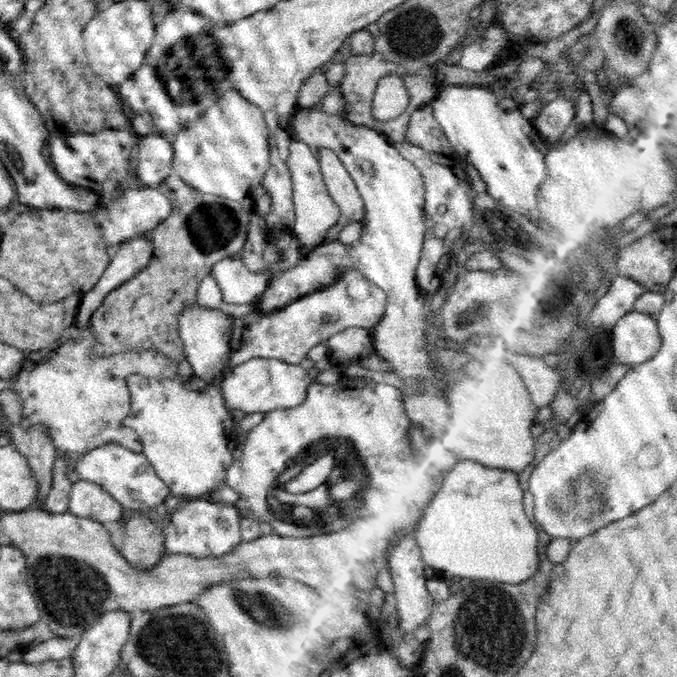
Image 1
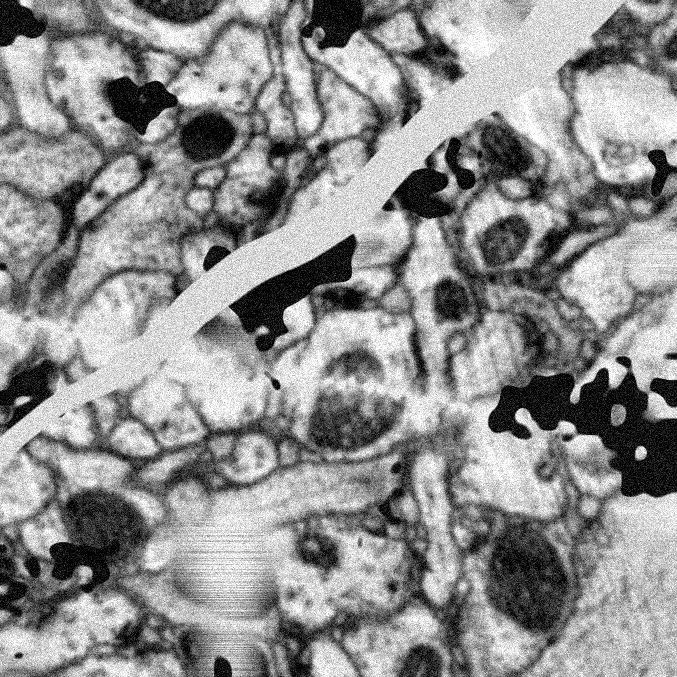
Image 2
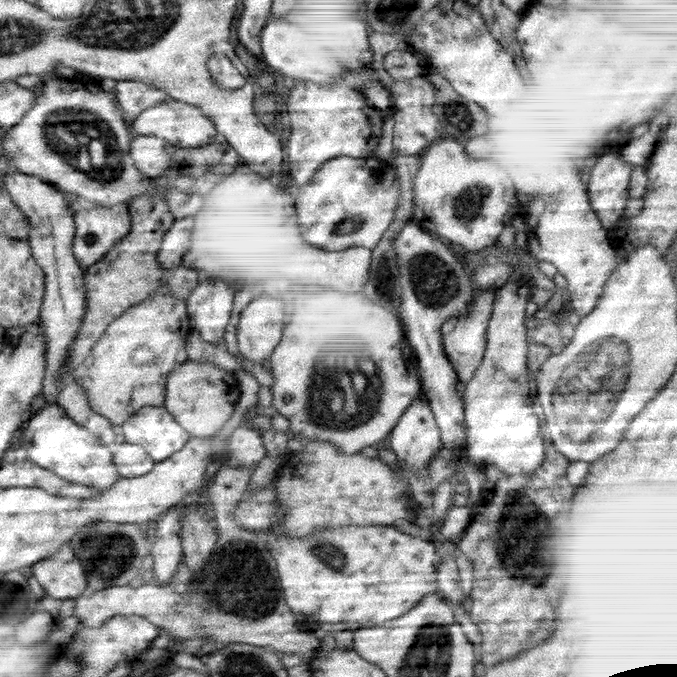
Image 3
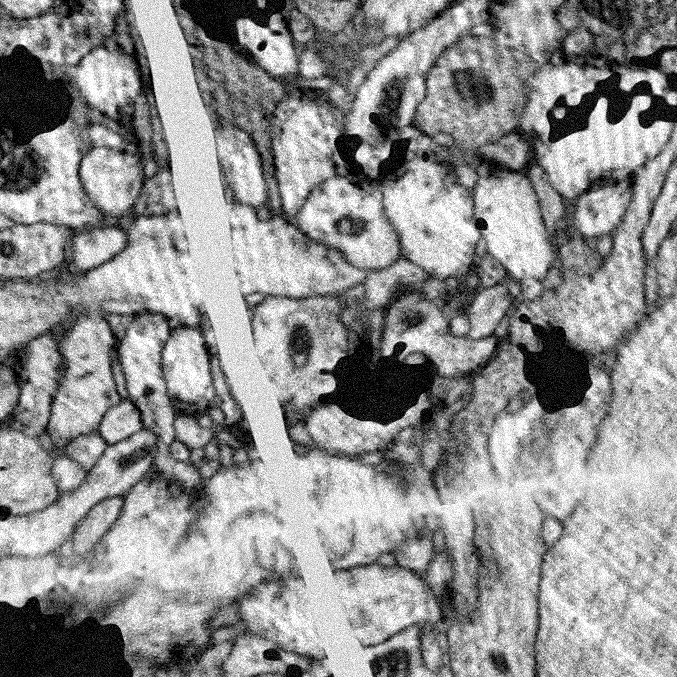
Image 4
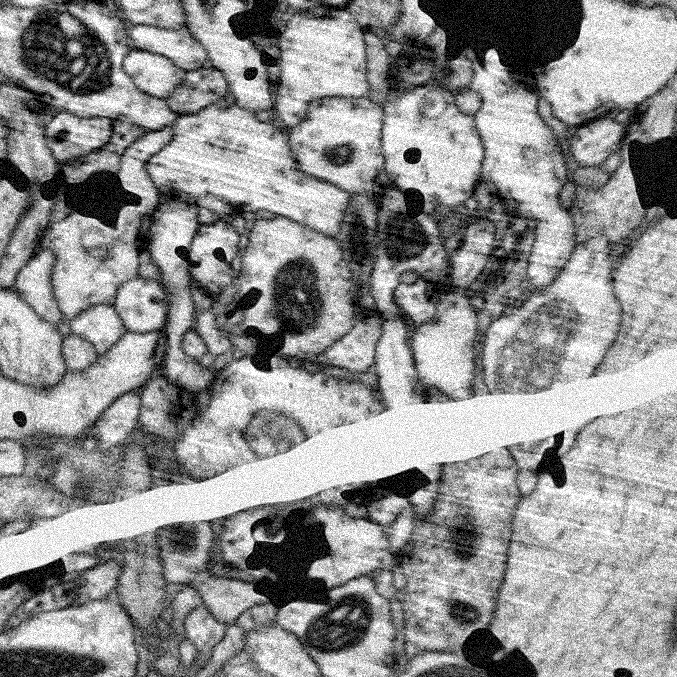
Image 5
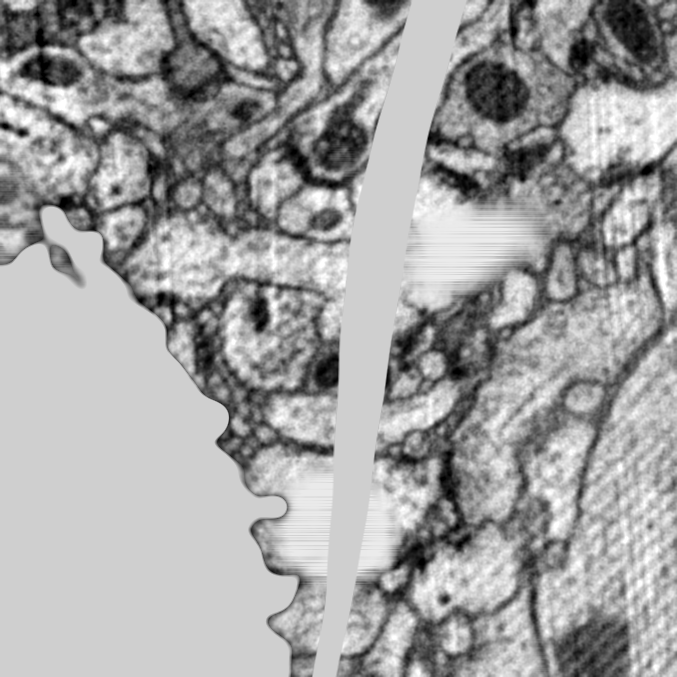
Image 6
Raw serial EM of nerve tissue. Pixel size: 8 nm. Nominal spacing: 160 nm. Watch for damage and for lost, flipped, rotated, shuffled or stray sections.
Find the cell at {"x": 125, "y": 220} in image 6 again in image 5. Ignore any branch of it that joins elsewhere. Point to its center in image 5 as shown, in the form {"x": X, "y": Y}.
{"x": 80, "y": 280}

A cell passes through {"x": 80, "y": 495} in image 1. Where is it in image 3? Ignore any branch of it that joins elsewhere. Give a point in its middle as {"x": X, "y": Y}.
{"x": 130, "y": 460}

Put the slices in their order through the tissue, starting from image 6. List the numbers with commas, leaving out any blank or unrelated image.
6, 4, 5, 3, 2, 1

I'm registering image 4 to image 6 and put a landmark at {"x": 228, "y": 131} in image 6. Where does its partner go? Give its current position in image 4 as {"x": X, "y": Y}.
{"x": 257, "y": 131}

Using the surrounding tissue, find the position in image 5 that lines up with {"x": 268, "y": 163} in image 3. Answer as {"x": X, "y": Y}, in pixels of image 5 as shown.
{"x": 252, "y": 91}

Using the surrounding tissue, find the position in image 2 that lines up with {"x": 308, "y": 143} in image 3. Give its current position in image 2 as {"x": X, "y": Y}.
{"x": 330, "y": 128}

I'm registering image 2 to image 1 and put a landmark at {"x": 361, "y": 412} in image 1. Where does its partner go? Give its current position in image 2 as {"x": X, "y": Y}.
{"x": 378, "y": 338}

